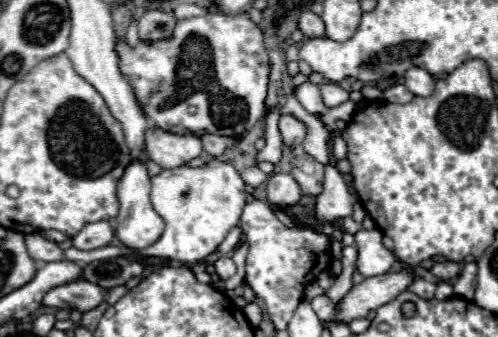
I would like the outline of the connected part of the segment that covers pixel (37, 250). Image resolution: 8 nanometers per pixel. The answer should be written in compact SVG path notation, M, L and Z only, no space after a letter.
M38 232L26 236L26 250L28 250L28 254L30 254L38 264L64 260L62 248L60 248L56 242L50 242L50 240L42 238Z

